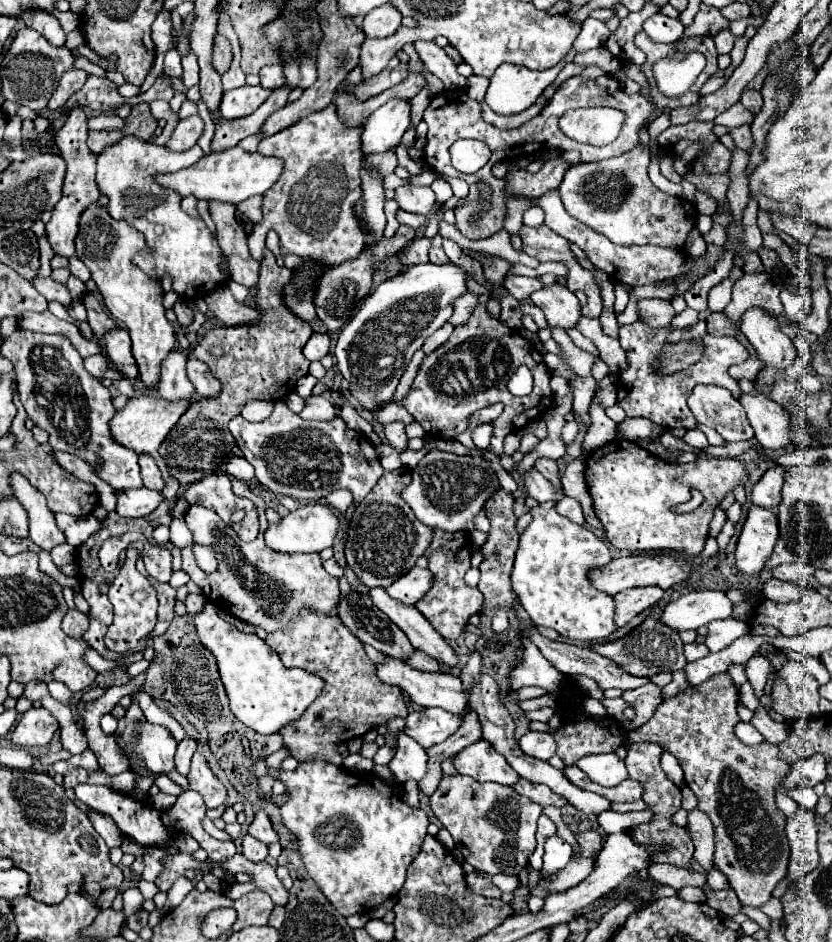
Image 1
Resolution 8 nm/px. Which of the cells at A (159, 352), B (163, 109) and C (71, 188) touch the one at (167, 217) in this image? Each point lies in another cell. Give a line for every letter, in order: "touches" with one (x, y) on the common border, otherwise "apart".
A: touches (139, 251)
B: touches (156, 143)
C: touches (95, 175)

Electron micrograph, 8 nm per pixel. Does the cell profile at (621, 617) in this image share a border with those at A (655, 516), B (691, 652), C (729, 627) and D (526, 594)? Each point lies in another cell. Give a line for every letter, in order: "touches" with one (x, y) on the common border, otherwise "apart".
A: apart
B: apart
C: apart
D: touches (614, 611)

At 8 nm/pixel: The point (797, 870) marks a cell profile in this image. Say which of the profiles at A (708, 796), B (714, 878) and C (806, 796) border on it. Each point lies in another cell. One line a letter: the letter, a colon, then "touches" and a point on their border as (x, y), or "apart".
A: touches (789, 847)
B: apart
C: touches (808, 809)

